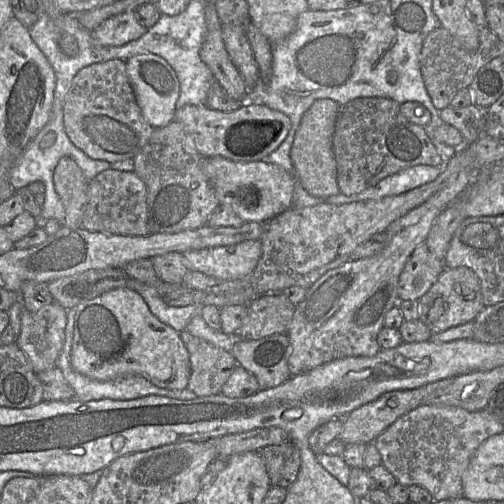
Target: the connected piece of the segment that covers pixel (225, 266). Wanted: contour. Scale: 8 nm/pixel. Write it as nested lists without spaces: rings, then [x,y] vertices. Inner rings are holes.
[[[245,240],[230,246],[190,250],[183,254],[190,271],[199,271],[223,280],[235,280],[246,277],[255,269],[261,256],[261,242]]]

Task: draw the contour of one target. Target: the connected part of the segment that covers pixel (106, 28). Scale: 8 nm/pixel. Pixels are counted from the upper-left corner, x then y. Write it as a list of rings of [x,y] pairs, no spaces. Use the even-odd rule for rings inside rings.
[[[128,11],[103,21],[91,31],[94,42],[101,46],[122,46],[139,39],[147,28],[136,18],[136,11]]]

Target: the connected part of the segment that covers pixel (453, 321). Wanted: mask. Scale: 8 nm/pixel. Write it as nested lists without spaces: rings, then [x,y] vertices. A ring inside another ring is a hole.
[[[468,267],[445,268],[419,302],[419,319],[433,334],[471,322],[485,307],[481,281],[477,274]]]

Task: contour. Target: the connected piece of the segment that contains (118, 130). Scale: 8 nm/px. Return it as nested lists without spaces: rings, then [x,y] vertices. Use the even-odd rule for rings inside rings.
[[[126,61],[93,63],[77,72],[65,96],[63,122],[71,142],[87,156],[110,164],[133,158],[155,130],[144,119],[126,72]]]

